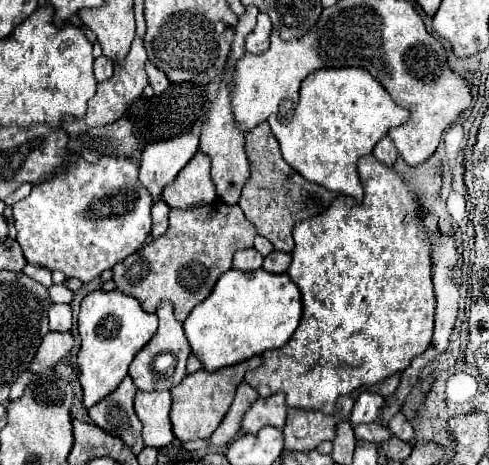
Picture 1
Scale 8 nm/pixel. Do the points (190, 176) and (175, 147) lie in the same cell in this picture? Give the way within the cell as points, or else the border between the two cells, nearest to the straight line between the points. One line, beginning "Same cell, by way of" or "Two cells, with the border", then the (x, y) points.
Two cells, with the border (162, 199), (164, 188), (176, 179), (182, 168), (185, 168), (186, 164), (190, 163), (190, 160), (199, 149)

